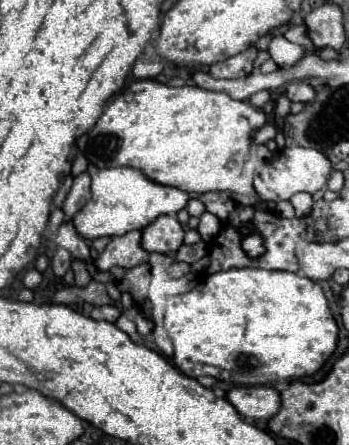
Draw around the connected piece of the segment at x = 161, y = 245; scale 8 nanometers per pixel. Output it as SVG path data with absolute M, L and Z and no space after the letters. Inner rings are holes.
M158 216L142 230L142 248L146 252L176 252L182 246L184 230L174 216Z

